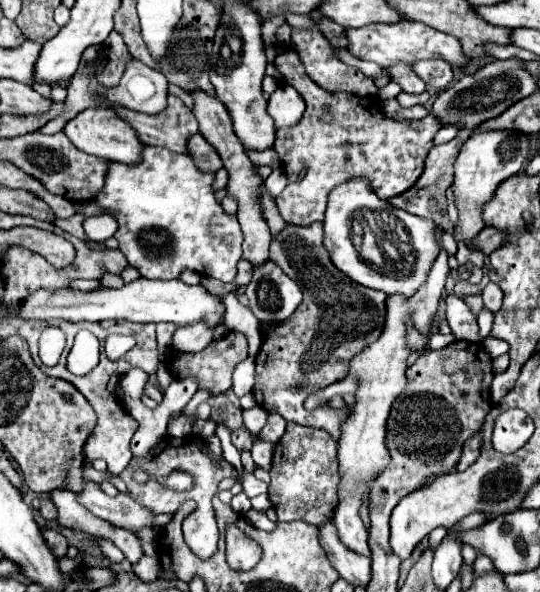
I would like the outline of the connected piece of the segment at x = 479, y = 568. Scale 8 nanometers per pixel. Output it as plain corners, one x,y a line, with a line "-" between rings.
478,555
472,571
474,571
474,575
484,575
484,573
490,573
490,571
498,573
498,571
492,567
492,561
490,561
488,557
484,557
484,555

